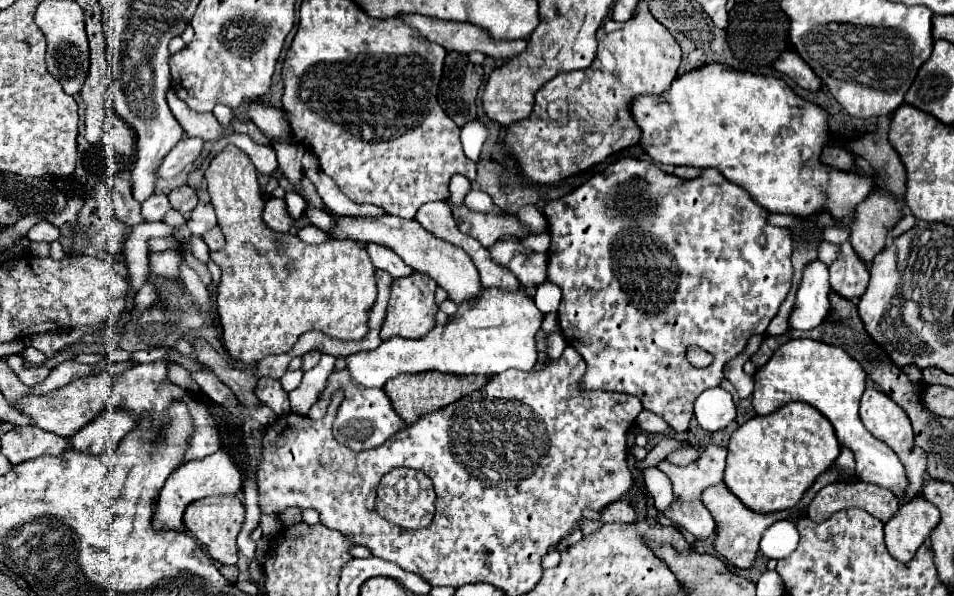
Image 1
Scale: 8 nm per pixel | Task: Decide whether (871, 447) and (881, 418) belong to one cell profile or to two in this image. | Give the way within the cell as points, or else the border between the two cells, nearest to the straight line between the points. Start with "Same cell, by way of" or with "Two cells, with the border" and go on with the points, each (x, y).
Two cells, with the border (866, 388), (860, 403), (861, 420), (865, 428), (877, 440), (885, 442), (899, 457), (908, 480), (907, 489), (904, 491)

